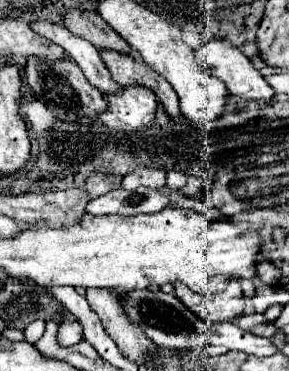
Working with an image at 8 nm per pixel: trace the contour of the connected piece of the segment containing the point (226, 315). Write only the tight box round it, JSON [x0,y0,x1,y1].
[174,280,244,324]

